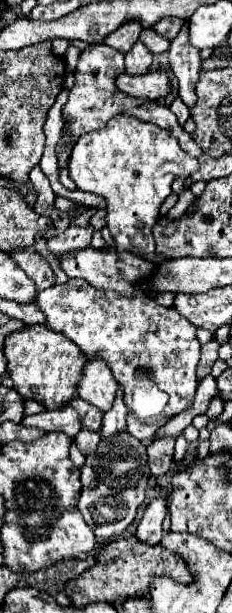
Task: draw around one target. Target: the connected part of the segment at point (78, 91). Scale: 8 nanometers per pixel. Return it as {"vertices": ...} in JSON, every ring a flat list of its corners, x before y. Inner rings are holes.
{"vertices":[[91,43,87,49,81,51,79,61,77,61,77,69,75,69,75,85,69,91,69,101,63,107,63,131,59,137,59,143,55,145,57,155,59,155,59,169,63,169,69,161,69,155,73,151,73,145,67,143,67,139,77,141,81,135,89,133,89,131,99,131,103,129,103,125,107,125,109,119,117,117,117,115,131,115,137,117,139,121,147,121,147,123,155,123,161,129,167,129,183,147,183,151,187,151,191,157,201,157,203,151,199,149,199,145,193,141,193,137,179,125,179,121,175,119,175,113,169,111,167,105,159,105,151,99,137,99,137,97,129,97,123,95,117,87,115,87,115,77,119,73,125,71,125,63,123,63,123,55,119,51,115,51,113,47,107,47,105,43]]}

